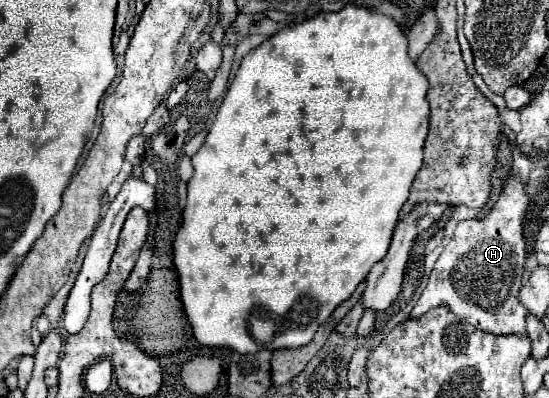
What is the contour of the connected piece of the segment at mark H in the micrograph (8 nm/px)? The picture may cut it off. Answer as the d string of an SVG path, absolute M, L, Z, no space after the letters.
M509 178L499 200L481 220L465 220L457 226L451 242L435 262L429 284L423 290L411 318L423 316L427 310L445 306L461 320L491 334L525 336L527 308L519 302L525 266L523 218L529 208L529 196L519 178Z

